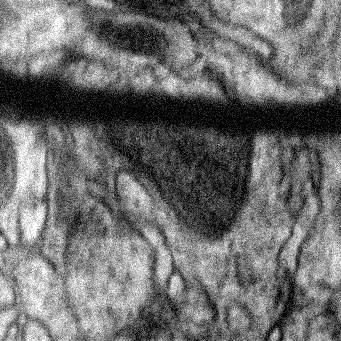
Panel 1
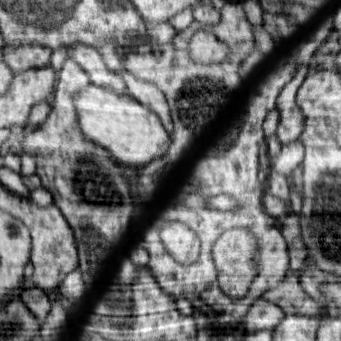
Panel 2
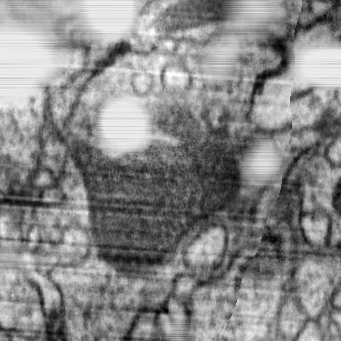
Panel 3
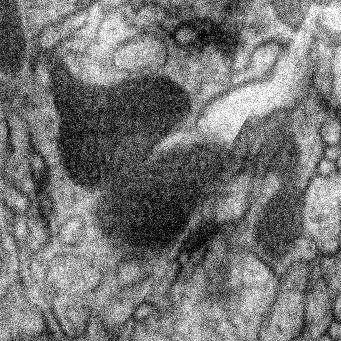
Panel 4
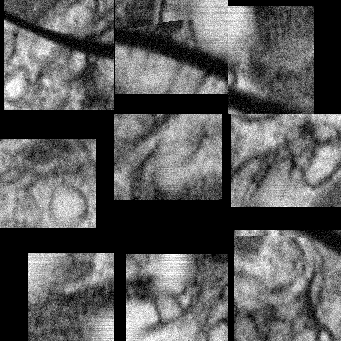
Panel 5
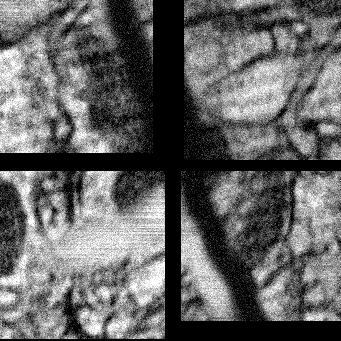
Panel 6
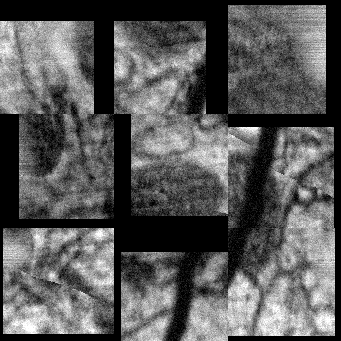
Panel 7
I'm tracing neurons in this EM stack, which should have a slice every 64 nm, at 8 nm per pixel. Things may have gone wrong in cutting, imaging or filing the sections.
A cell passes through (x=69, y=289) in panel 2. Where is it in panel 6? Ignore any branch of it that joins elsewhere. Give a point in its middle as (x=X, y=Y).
(x=299, y=238)

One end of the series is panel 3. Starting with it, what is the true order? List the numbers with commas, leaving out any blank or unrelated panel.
3, 1, 5, 6, 7, 4, 2

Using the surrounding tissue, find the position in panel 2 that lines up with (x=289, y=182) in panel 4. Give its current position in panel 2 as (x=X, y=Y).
(x=82, y=215)

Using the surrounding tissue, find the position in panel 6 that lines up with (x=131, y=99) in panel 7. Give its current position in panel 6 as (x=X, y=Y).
(x=129, y=278)

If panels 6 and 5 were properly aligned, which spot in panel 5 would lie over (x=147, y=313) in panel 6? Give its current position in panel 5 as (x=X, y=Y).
(x=38, y=76)

